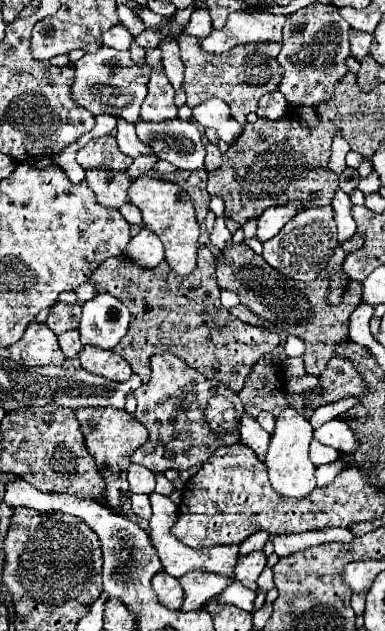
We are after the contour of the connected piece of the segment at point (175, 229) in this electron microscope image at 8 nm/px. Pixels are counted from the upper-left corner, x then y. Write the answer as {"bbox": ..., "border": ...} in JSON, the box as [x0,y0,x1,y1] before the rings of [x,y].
{"bbox":[128,176,200,274],"border":[[[140,176],[132,182],[128,190],[128,200],[140,208],[144,226],[162,240],[166,262],[170,264],[170,268],[176,274],[190,274],[196,268],[196,250],[198,250],[198,234],[200,234],[190,196],[172,182]]]}

